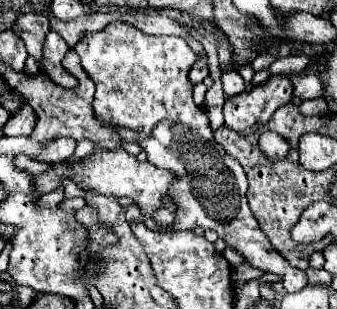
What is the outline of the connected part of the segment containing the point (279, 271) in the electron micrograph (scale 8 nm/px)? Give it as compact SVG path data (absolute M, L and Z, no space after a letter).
M117 21L99 33L89 33L77 43L75 51L81 57L85 73L95 83L95 117L103 123L137 131L135 143L147 153L147 161L173 171L177 177L177 181L171 183L177 217L169 231L193 227L213 229L249 265L265 273L281 275L287 293L301 291L307 285L305 271L291 267L259 229L245 199L249 183L243 167L215 143L207 113L193 101L189 71L199 55L187 41L177 35L145 35L139 29Z

